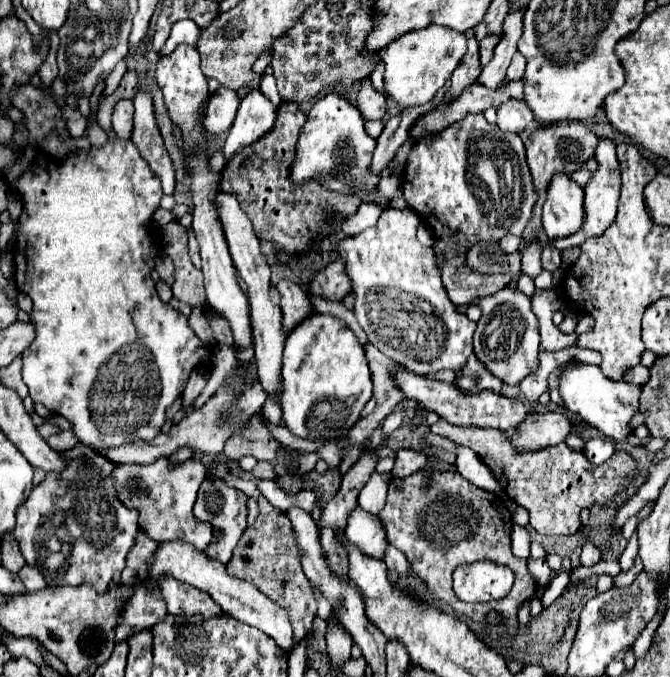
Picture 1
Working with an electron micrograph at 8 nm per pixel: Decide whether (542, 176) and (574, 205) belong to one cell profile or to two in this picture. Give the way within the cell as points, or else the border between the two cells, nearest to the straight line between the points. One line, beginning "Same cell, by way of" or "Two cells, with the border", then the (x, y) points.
Two cells, with the border (541, 222), (543, 205), (545, 202), (545, 193), (548, 189), (548, 184), (550, 183), (550, 180), (552, 179), (552, 176), (554, 174), (564, 173)

